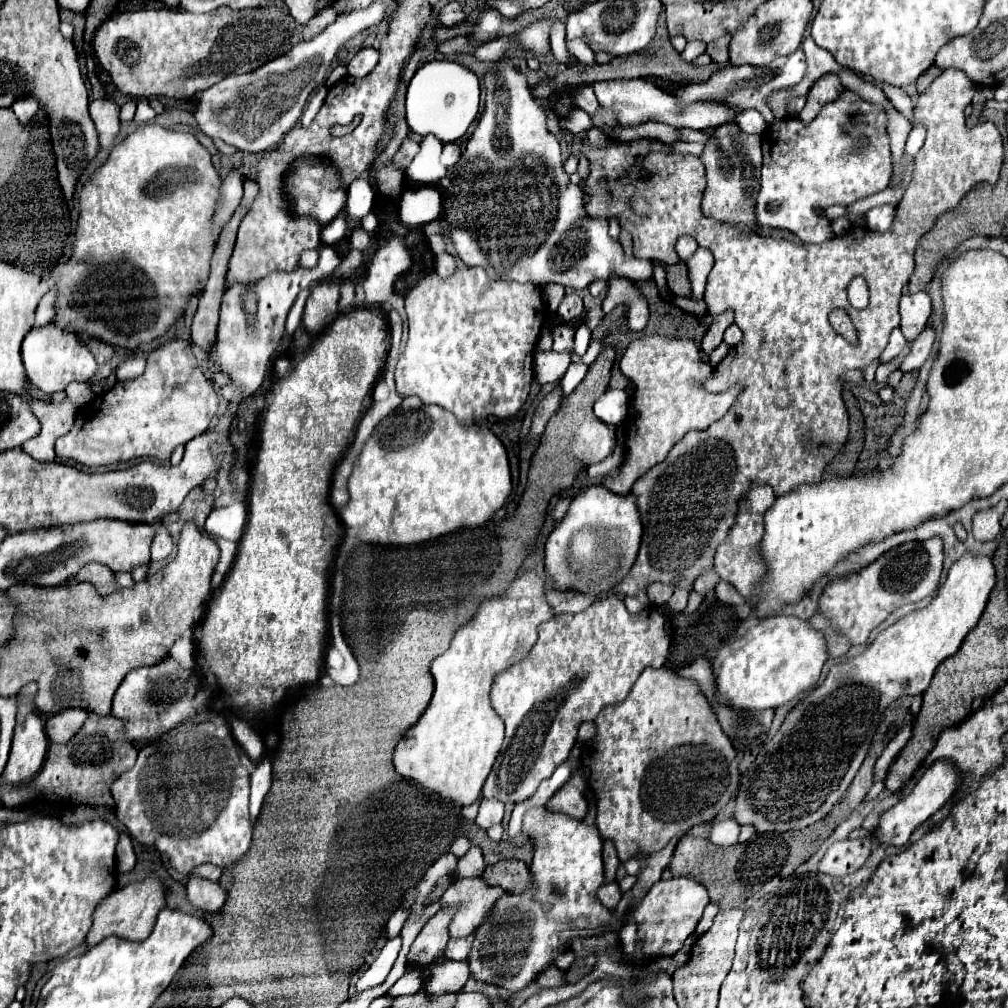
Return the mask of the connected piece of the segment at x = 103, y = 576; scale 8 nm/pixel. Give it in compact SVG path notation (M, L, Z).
M86 563L76 575L72 575L66 583L70 581L76 581L76 583L82 583L82 581L88 581L88 583L102 583L102 587L106 585L116 585L114 581L114 573L108 569L108 567L102 567L98 563Z

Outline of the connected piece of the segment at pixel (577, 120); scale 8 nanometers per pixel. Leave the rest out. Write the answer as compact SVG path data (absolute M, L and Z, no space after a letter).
M574 109L568 119L560 119L560 127L562 127L562 131L570 131L570 133L578 135L578 133L590 131L594 125L592 125L592 119L586 111Z

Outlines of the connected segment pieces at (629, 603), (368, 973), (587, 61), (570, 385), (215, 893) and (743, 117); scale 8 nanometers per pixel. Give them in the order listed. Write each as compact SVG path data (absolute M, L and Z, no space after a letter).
M640 591L640 593L634 595L634 597L626 597L626 599L624 599L624 605L626 605L626 609L628 609L630 613L638 613L638 611L642 611L642 609L648 605L646 591Z
M396 937L396 939L388 941L388 943L382 947L382 951L380 951L380 955L376 957L376 961L358 977L352 995L358 995L358 993L362 993L362 991L366 991L366 989L370 989L370 987L378 987L378 985L384 983L384 979L388 977L388 973L390 973L394 961L396 961L396 957L398 957L400 945L402 945L402 941L400 941L400 937Z
M574 37L574 39L568 39L566 45L568 45L568 51L570 51L580 63L584 63L584 65L596 65L594 53L592 53L592 49L590 49L590 45L588 45L586 41L582 41L580 37Z
M574 361L570 363L570 367L568 367L568 371L566 371L566 375L564 375L562 383L560 383L562 389L564 389L564 395L574 391L574 387L584 379L586 369L588 369L588 365L584 365L584 363L574 363Z
M190 877L186 891L188 901L204 911L218 911L226 901L226 889L218 881L210 881L204 877Z
M746 109L746 111L742 111L742 113L736 117L736 123L738 123L740 129L746 131L746 133L762 135L764 129L766 129L766 123L764 123L762 115L760 115L756 109Z

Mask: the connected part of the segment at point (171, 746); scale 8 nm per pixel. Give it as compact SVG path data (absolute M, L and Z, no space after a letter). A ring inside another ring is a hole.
M182 723L164 733L158 741L142 747L132 769L122 773L112 785L112 797L116 801L116 817L126 825L128 833L142 845L154 845L160 853L170 857L170 863L180 873L190 873L202 863L226 867L240 859L252 837L252 821L248 815L250 775L240 767L236 755L236 741L228 725L206 723Z

